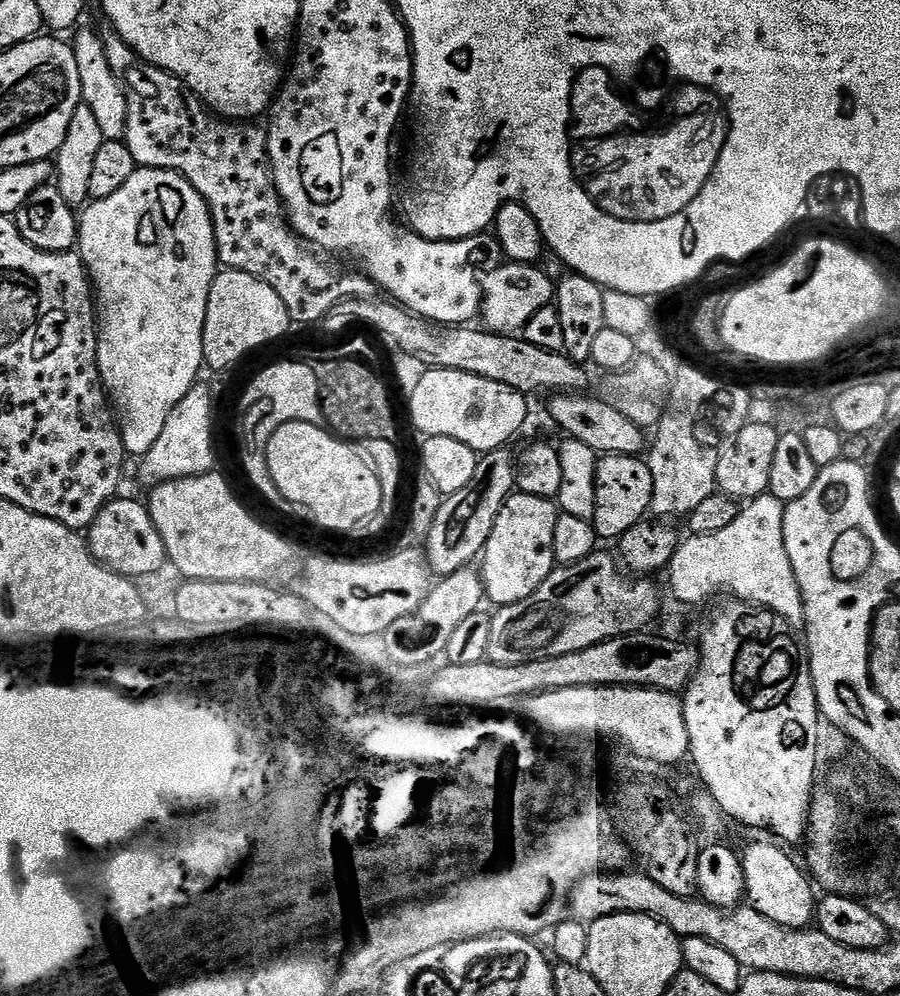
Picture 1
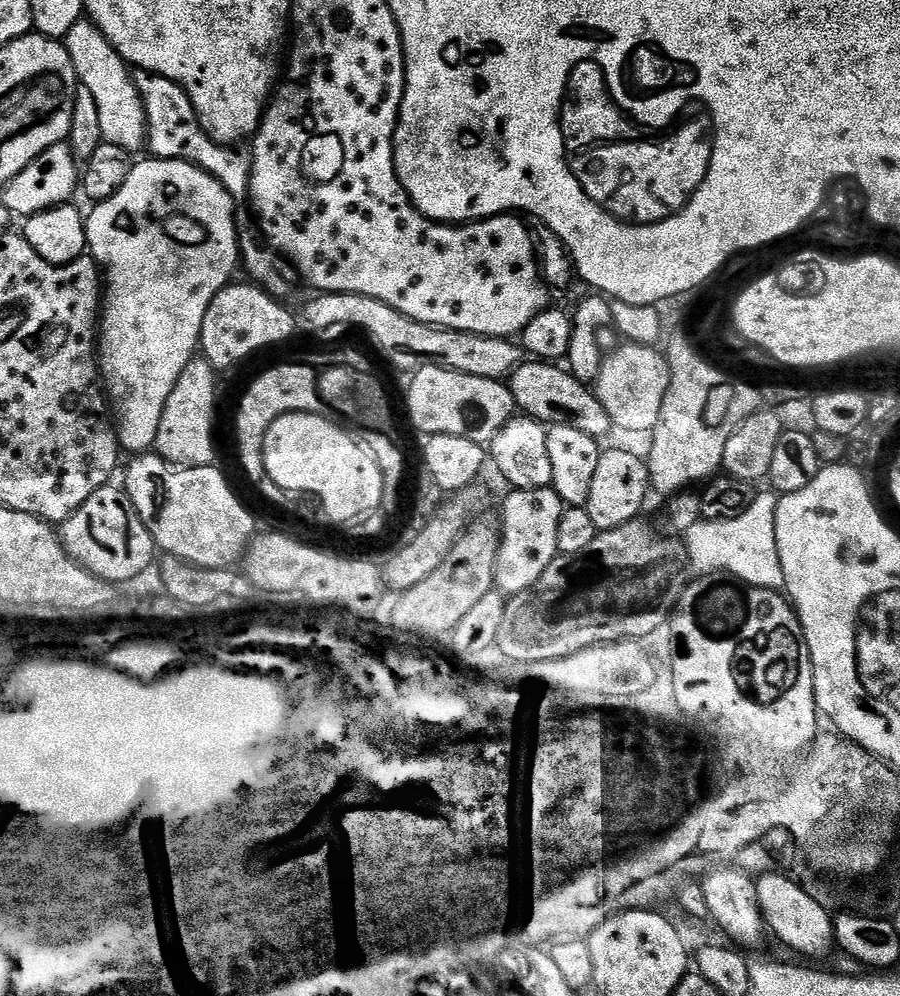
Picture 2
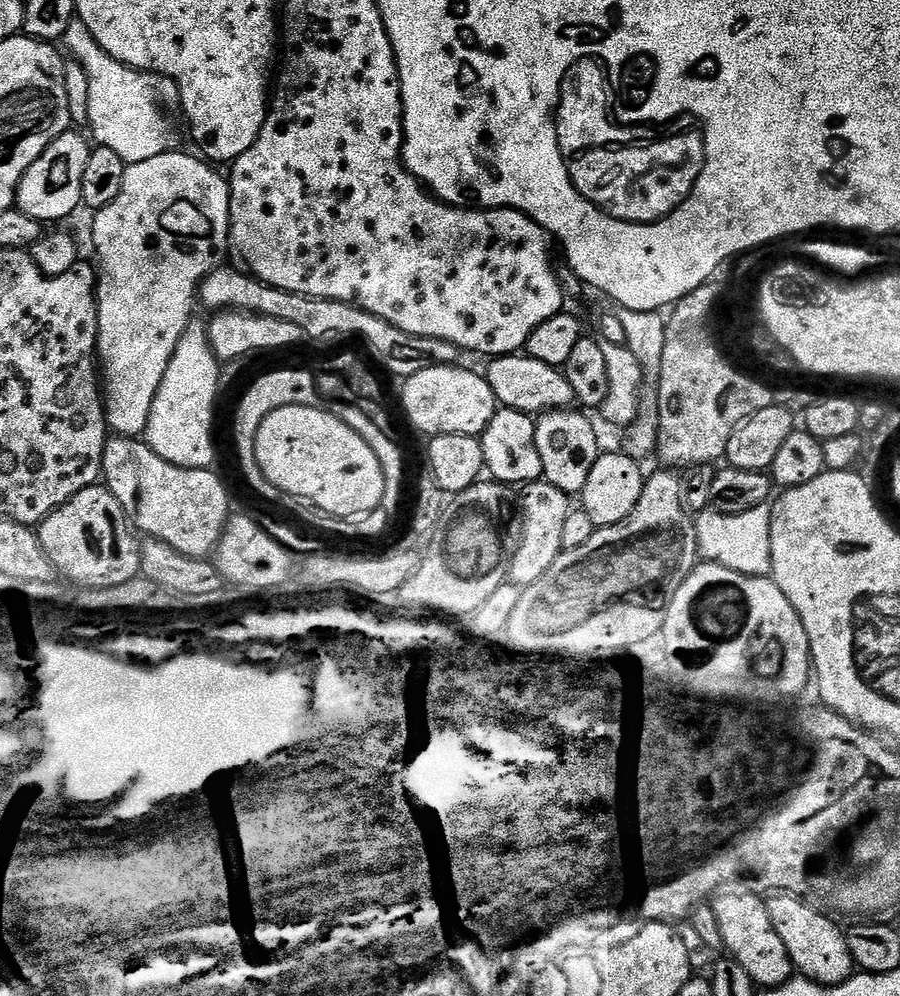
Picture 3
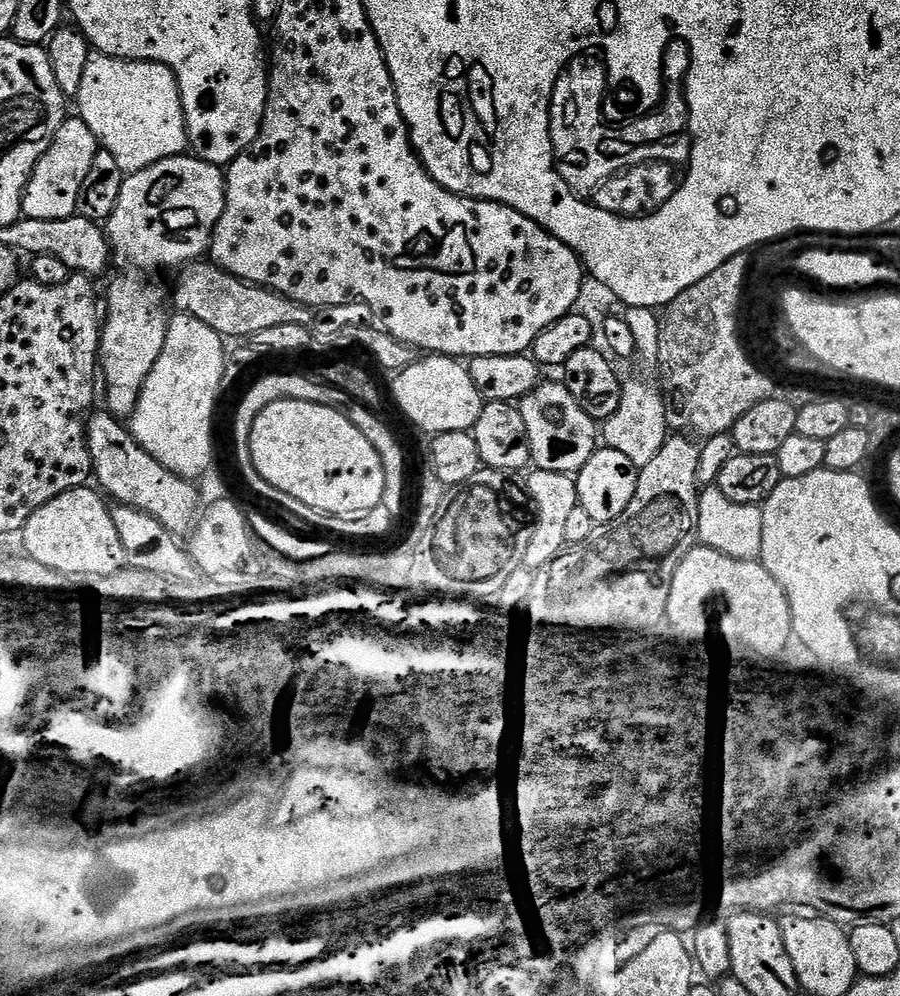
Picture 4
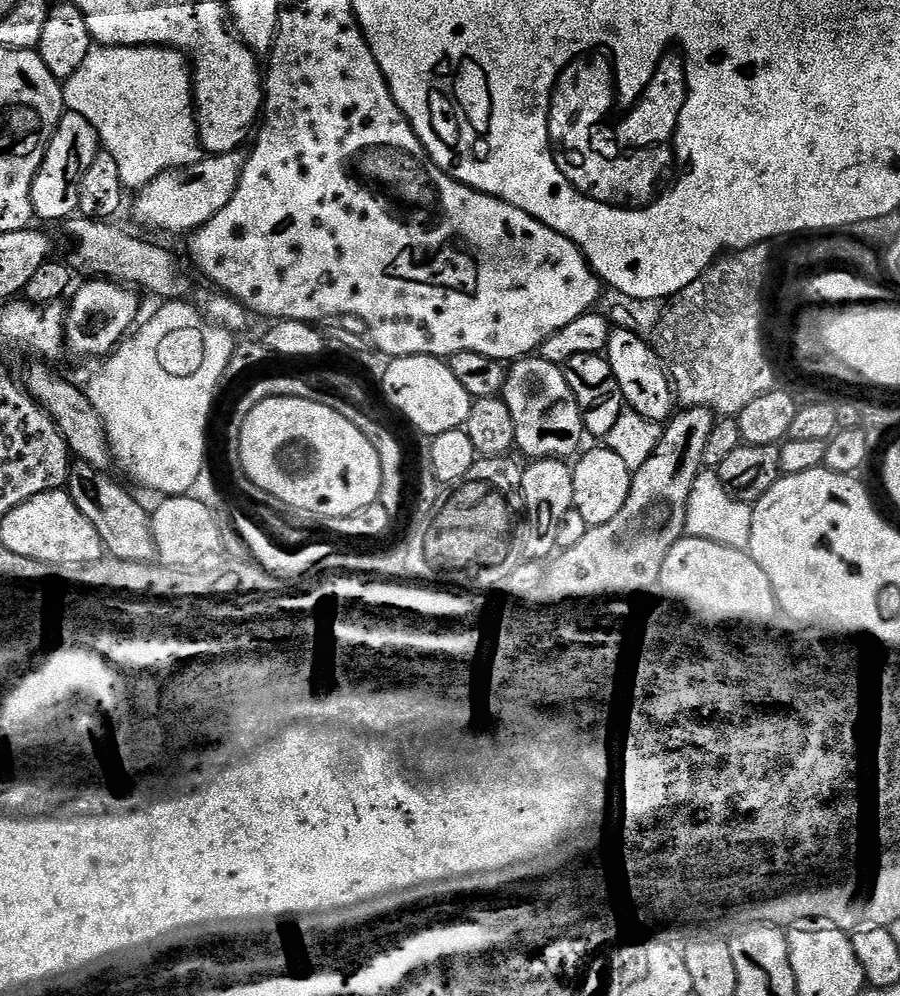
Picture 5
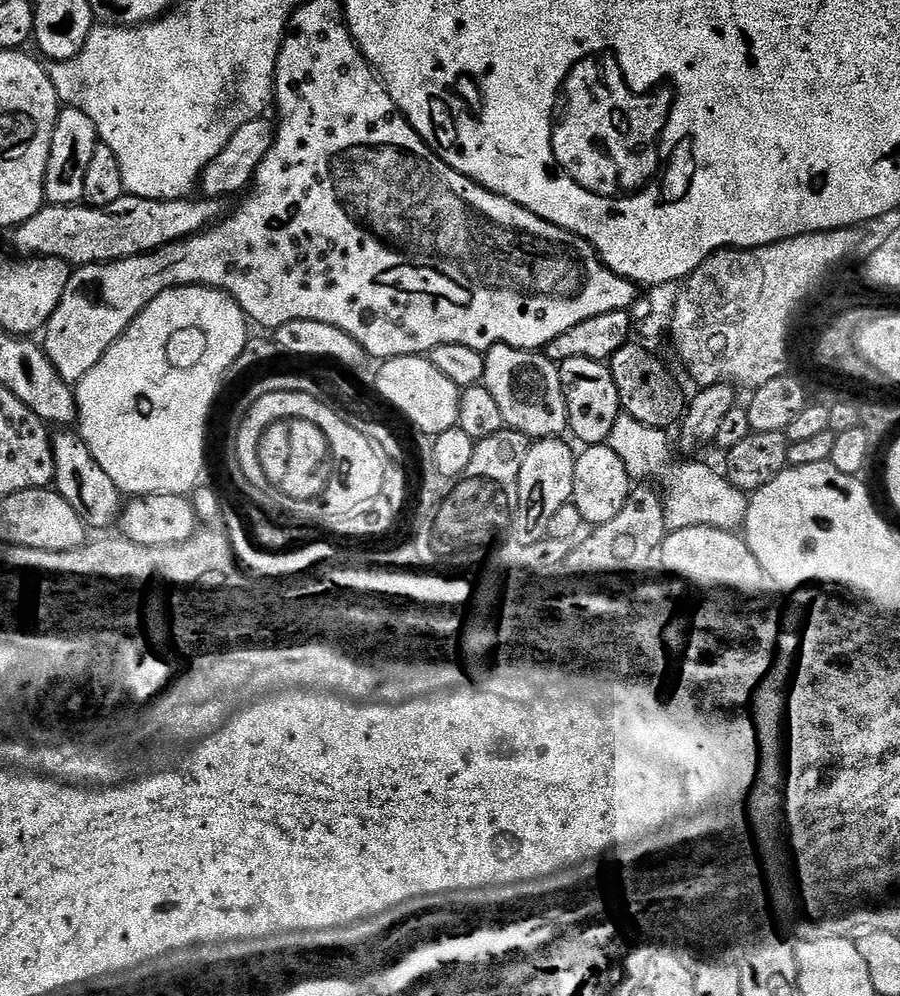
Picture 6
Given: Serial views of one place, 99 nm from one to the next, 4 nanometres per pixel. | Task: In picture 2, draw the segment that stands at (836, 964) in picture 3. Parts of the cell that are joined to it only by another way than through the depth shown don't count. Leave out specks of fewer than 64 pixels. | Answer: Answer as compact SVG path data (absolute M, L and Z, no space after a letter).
M764 874L756 880L756 893L760 912L764 916L767 931L772 932L788 948L798 955L824 954L834 948L834 920L830 912L814 902L791 875Z

